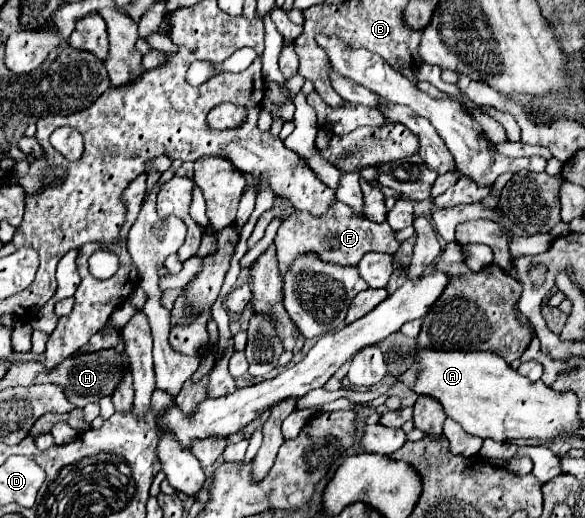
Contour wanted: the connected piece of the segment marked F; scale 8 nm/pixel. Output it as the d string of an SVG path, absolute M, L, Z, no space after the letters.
M338 200L332 202L332 206L328 208L328 214L322 214L320 218L308 212L292 212L278 228L274 244L278 248L280 276L288 272L288 268L300 254L316 252L316 256L324 258L324 262L332 262L340 266L358 266L360 258L368 252L376 250L376 252L394 254L400 246L394 240L394 230L388 226L388 222L382 222L382 224L370 222L362 214L352 214L350 206L344 206L344 202L338 202Z

